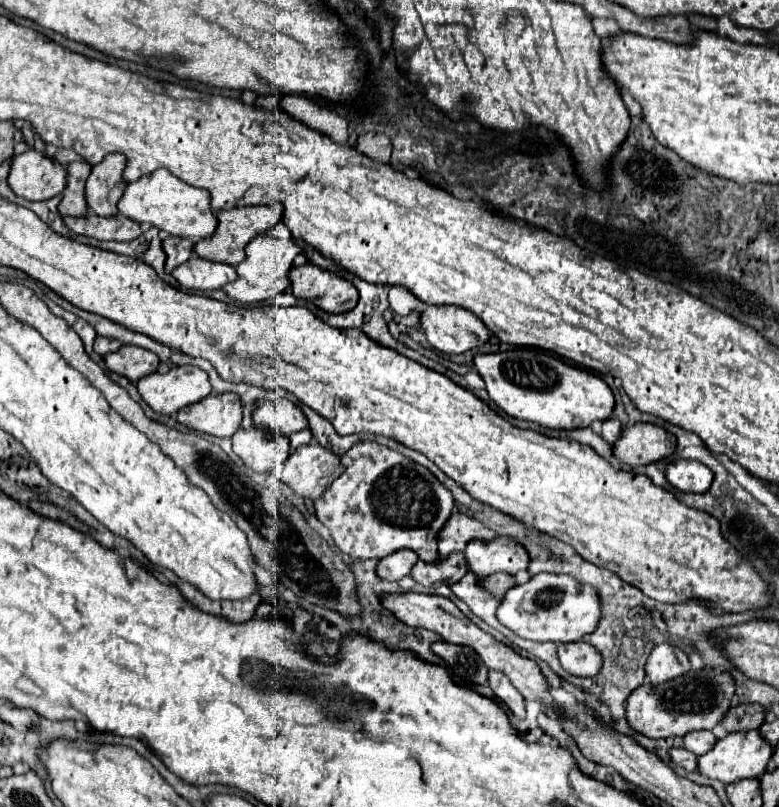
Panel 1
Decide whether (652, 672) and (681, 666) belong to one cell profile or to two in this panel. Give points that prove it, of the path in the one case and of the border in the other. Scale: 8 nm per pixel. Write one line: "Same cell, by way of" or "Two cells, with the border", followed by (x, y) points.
Same cell, by way of (667, 671)

